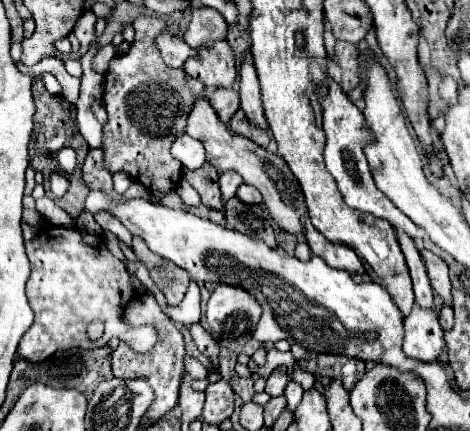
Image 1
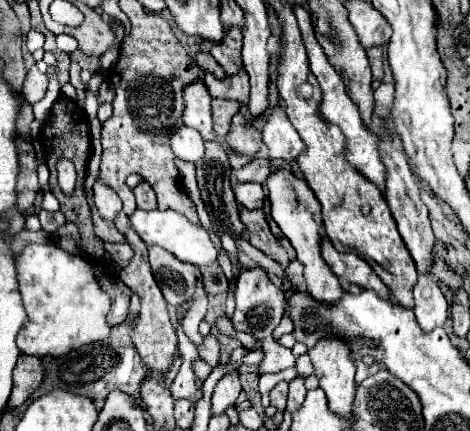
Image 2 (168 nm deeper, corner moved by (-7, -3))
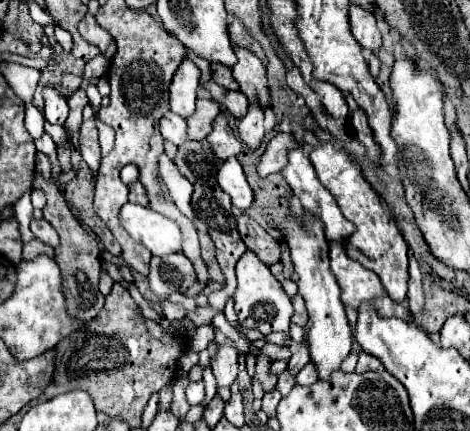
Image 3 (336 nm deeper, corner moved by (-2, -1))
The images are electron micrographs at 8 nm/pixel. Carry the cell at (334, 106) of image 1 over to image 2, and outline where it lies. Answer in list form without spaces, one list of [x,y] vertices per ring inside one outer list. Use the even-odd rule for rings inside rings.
[[[296,5],[294,7],[294,15],[298,19],[298,27],[300,27],[300,33],[302,33],[302,41],[304,41],[304,47],[306,47],[306,55],[308,55],[308,65],[310,65],[310,71],[316,75],[320,87],[322,87],[322,105],[320,105],[320,111],[322,111],[322,117],[330,123],[336,123],[342,133],[346,135],[346,155],[348,155],[348,161],[366,177],[370,179],[372,183],[376,185],[384,185],[386,181],[386,167],[382,165],[380,157],[378,157],[378,145],[376,145],[376,137],[372,131],[364,129],[362,125],[362,119],[360,119],[360,113],[358,113],[358,107],[352,103],[352,99],[346,95],[346,87],[344,87],[344,81],[340,77],[340,73],[330,65],[324,49],[318,45],[316,41],[316,35],[314,35],[314,27],[312,27],[312,21],[310,21],[310,13],[308,9]]]

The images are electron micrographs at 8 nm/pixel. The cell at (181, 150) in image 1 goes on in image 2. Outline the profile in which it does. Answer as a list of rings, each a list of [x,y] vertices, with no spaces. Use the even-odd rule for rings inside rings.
[[[182,125],[170,139],[172,151],[178,159],[182,161],[192,161],[196,163],[200,157],[204,157],[204,141],[200,137],[200,133],[192,127]]]

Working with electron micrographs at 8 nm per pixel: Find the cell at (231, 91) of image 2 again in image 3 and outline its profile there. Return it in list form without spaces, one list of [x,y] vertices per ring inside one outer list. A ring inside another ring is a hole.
[[[207,81],[203,87],[205,87],[205,91],[211,95],[211,99],[215,99],[219,105],[223,105],[225,111],[231,113],[235,119],[241,119],[241,117],[247,113],[249,101],[247,101],[247,97],[243,95],[243,91],[223,89],[223,87],[219,87],[215,81]]]

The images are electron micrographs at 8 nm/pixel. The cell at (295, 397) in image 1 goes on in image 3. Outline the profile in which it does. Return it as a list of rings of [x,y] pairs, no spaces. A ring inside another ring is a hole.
[[[307,363],[301,371],[299,371],[299,375],[297,375],[297,383],[299,385],[313,385],[317,381],[317,373],[315,373],[315,369],[313,369],[313,363]]]

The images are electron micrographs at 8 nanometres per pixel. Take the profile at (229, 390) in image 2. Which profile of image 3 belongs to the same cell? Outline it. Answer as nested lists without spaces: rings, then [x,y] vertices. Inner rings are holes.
[[[219,345],[217,355],[211,359],[211,369],[217,379],[217,387],[231,387],[237,379],[237,349],[233,345]]]

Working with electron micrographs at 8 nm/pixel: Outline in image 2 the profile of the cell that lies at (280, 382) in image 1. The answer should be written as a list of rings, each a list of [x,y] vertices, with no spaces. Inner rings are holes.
[[[282,381],[270,391],[270,405],[276,407],[278,411],[284,411],[286,407],[286,395],[288,395],[288,383]]]

